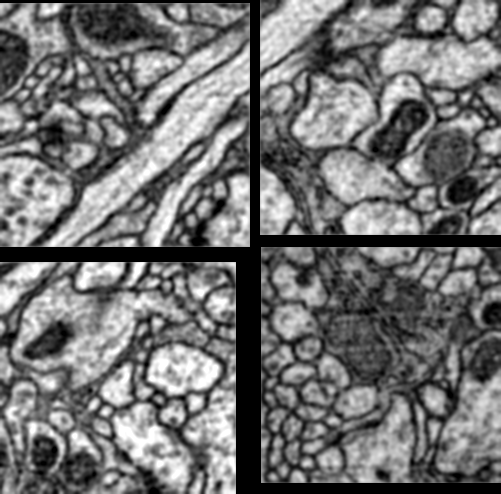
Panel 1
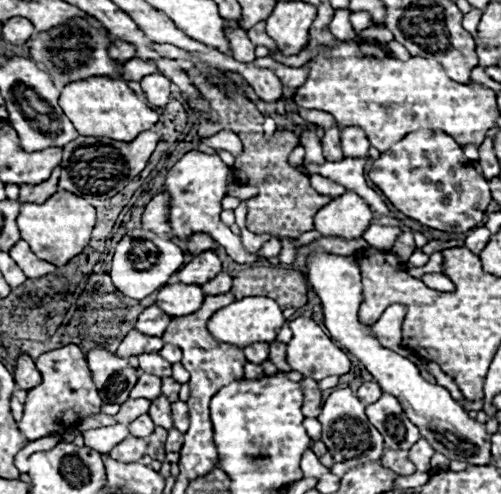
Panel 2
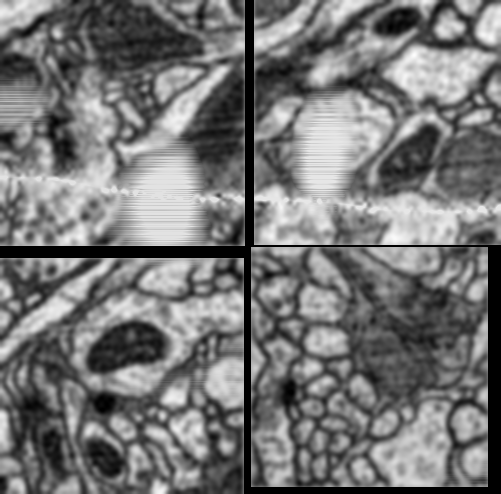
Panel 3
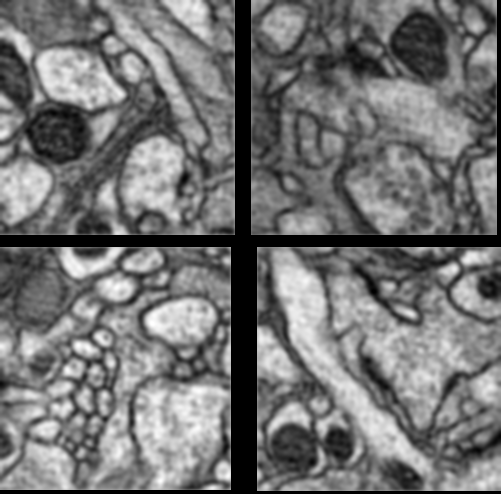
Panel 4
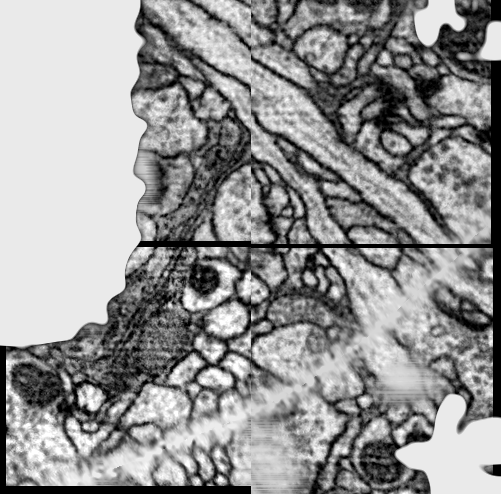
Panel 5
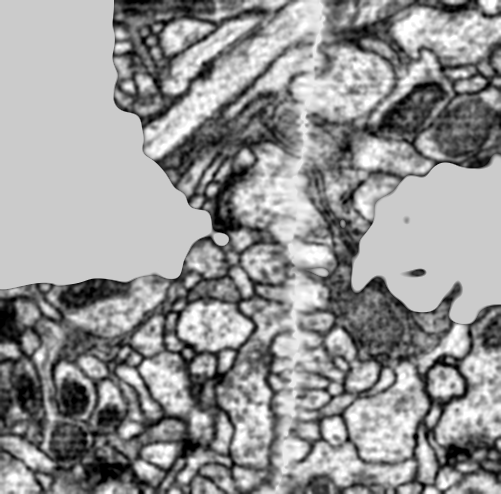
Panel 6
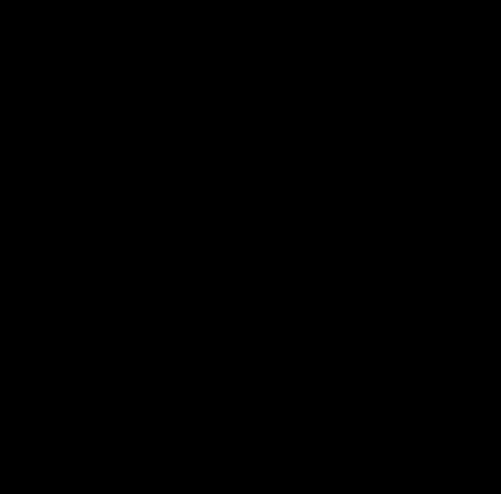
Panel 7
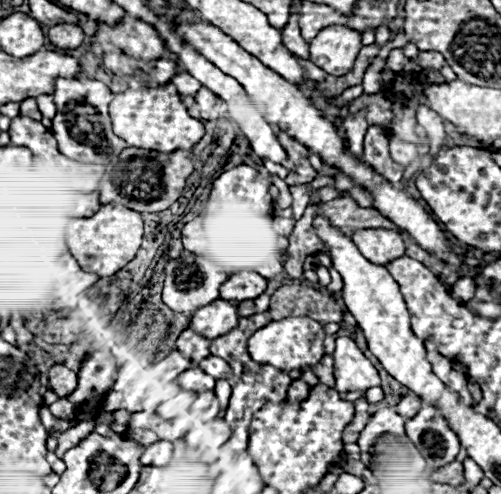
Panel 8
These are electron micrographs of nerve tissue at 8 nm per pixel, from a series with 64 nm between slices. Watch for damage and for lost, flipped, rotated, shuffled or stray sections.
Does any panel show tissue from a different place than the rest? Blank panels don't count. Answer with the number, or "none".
none

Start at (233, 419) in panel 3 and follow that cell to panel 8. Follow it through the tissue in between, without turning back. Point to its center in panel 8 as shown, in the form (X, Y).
(296, 390)

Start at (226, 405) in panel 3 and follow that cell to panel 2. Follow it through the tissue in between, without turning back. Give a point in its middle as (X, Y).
(255, 319)

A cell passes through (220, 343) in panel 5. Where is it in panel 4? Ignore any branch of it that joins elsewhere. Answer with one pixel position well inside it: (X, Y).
(85, 307)

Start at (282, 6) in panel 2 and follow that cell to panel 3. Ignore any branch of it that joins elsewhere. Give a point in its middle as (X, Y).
(167, 82)

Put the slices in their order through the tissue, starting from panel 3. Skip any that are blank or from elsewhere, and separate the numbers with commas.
3, 6, 1, 5, 8, 4, 2

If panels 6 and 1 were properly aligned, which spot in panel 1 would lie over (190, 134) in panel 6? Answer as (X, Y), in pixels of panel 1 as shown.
(162, 169)

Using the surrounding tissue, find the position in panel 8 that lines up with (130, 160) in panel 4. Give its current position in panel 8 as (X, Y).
(215, 195)

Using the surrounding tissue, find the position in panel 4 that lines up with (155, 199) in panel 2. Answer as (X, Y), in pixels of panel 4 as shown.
(113, 175)

